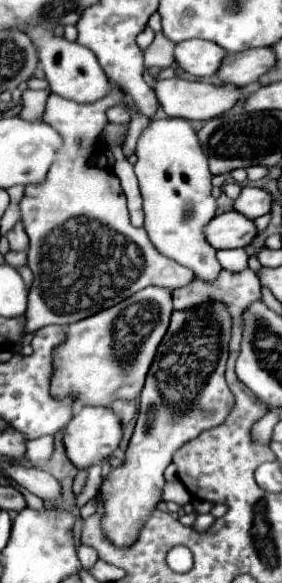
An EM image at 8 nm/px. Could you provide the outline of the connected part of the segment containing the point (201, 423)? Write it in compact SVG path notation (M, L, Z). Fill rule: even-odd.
M220 303L196 307L192 311L174 311L168 333L164 335L156 359L148 371L144 389L140 393L140 413L134 427L134 435L126 449L126 459L120 467L112 469L102 483L102 531L116 547L130 547L136 541L146 519L150 519L156 505L162 501L164 469L172 463L172 455L190 439L202 431L220 425L232 409L232 393L224 379L230 341L230 313Z

